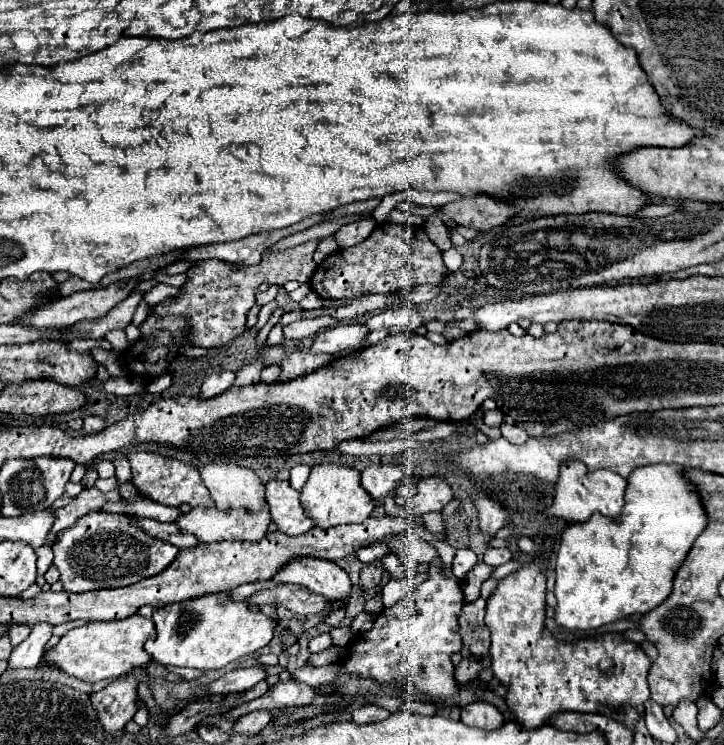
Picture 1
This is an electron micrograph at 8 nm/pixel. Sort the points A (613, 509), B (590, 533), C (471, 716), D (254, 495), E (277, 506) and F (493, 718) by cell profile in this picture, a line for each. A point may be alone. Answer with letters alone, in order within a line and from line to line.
A
B
C F
D
E

